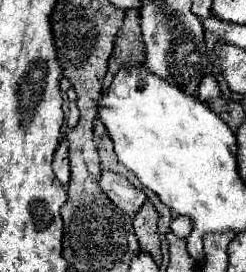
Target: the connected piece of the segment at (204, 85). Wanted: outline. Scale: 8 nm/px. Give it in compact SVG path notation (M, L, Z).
M207 73L203 77L199 89L197 89L197 97L205 103L205 101L211 101L213 97L219 97L219 95L221 95L221 91L219 91L219 85L215 81L215 75L213 73Z

